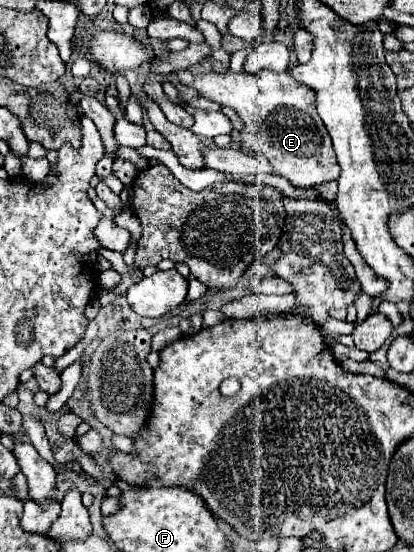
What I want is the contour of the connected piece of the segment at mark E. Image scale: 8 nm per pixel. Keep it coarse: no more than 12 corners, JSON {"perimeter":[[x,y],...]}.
{"perimeter":[[287,71],[175,75],[233,109],[297,187],[339,177],[315,91]]}

